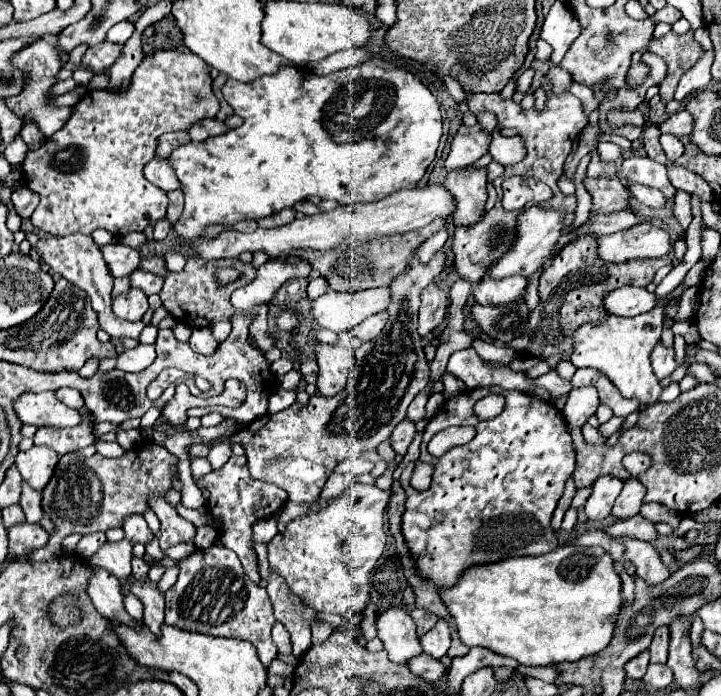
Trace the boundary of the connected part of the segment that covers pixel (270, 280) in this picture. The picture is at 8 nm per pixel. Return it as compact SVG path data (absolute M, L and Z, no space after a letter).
M277 259L266 261L257 269L257 277L253 283L233 291L231 305L239 313L245 313L257 305L269 305L273 295L277 295L279 287L285 281L293 277L309 277L311 270L306 259L297 263L281 263Z

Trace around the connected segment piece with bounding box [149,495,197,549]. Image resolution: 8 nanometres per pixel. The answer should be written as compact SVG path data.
M151 495L149 505L161 521L161 531L159 531L161 549L167 549L167 547L177 545L177 543L193 543L195 541L197 527L191 521L183 519L165 499Z

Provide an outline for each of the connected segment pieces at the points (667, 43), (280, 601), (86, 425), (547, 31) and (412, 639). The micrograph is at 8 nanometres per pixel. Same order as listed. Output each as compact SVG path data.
M671 31L663 39L653 39L649 43L649 51L661 55L667 63L667 77L659 85L661 101L667 105L673 99L681 75L685 75L697 63L697 57L703 55L703 49L693 39L693 31L687 35L677 35Z
M275 573L269 577L267 593L273 603L275 619L283 623L291 635L293 655L301 659L301 655L311 647L311 621L319 621L319 613L315 613L297 595L293 595L293 591L289 591L289 585Z
M83 415L83 423L71 429L55 429L55 427L41 427L33 437L35 445L45 445L57 451L59 455L67 455L79 451L95 441L93 437L93 423L89 415Z
M555 1L541 27L541 39L553 47L551 63L561 63L567 47L573 43L573 39L577 39L579 33L581 27L571 9L565 5L565 1Z
M389 607L375 617L377 637L385 643L389 659L395 663L407 663L423 649L415 635L415 623L405 607Z

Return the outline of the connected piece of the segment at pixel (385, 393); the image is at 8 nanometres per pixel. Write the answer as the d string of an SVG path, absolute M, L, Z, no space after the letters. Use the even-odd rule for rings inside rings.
M441 249L427 265L419 263L413 253L409 259L411 269L389 287L393 295L387 309L391 315L389 323L383 327L381 335L365 341L355 351L355 367L345 391L331 399L313 395L305 405L295 401L291 407L273 415L263 415L247 423L233 437L223 439L239 443L245 449L253 479L285 489L291 501L309 503L319 497L327 477L345 457L359 457L365 451L375 451L377 445L389 437L391 429L405 417L409 403L429 383L429 361L425 359L423 343L417 333L417 309L421 303L421 289L437 279L443 261L445 253ZM279 455L283 459L273 465L273 459Z

